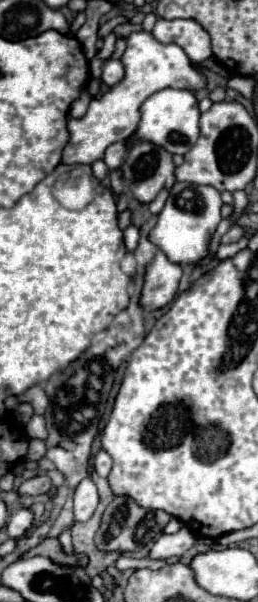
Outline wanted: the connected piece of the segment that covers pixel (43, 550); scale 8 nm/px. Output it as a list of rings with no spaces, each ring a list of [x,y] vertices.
[[[47,537],[47,539],[43,539],[35,549],[23,553],[23,557],[35,557],[35,555],[47,557],[47,559],[51,559],[51,561],[57,563],[57,565],[75,565],[75,563],[79,561],[77,555],[65,555],[65,553],[61,551],[61,545],[59,545],[59,541],[57,541],[55,537]]]

